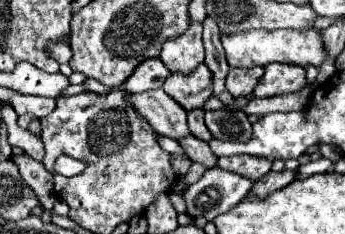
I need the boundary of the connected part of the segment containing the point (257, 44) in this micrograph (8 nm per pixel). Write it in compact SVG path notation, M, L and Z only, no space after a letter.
M275 30L275 32L235 32L231 36L221 34L221 44L227 52L227 62L231 68L253 68L267 66L271 62L285 62L297 66L319 66L325 60L323 40L319 30L297 32L297 30Z

